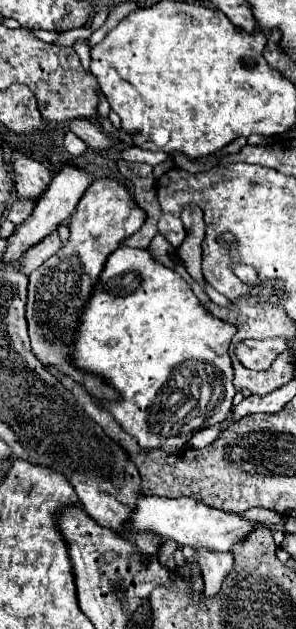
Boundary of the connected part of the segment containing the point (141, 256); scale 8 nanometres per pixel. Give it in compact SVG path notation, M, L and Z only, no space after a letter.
M119 246L107 264L107 272L101 274L81 316L73 362L81 370L103 376L121 394L119 402L103 406L129 436L137 438L139 446L163 448L177 454L189 442L189 434L221 422L233 406L233 368L227 350L237 326L209 314L199 304L191 286L171 268L155 262L147 250L135 248L131 254L127 246Z

